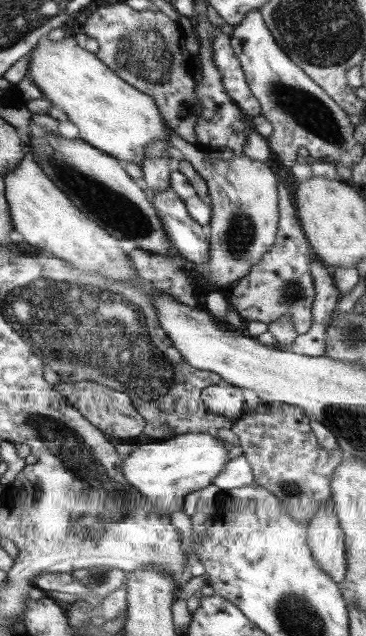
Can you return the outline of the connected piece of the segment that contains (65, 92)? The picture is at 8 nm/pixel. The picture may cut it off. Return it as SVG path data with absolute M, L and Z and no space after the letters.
M47 35L42 36L42 40L38 41L38 46L29 55L30 64L28 64L27 76L32 79L34 85L38 85L44 98L50 101L54 108L62 107L65 115L68 115L68 119L79 128L80 138L83 141L118 160L135 162L140 166L145 157L146 147L152 141L162 139L169 146L169 142L167 142L168 125L162 119L154 99L150 99L150 96L138 91L122 78L119 78L95 54L80 48L74 38L72 40L64 38L63 40L52 41Z

